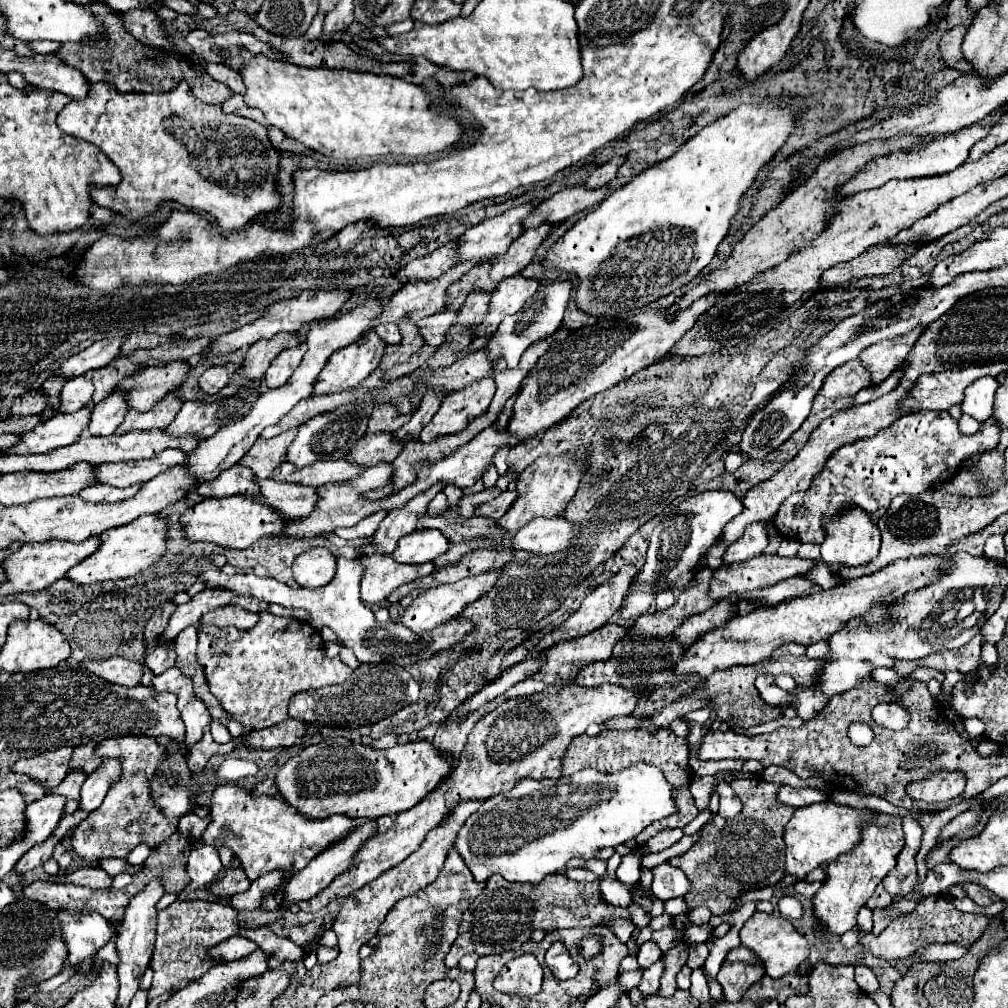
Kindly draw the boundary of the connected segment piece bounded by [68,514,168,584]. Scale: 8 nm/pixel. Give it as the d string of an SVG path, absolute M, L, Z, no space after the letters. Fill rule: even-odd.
M140 516L132 520L130 524L116 526L114 530L106 530L100 534L102 546L88 556L84 562L76 564L68 570L68 576L78 584L96 584L106 580L120 580L134 576L146 568L150 568L154 562L160 562L160 558L166 554L166 532L168 532L168 520L154 516Z

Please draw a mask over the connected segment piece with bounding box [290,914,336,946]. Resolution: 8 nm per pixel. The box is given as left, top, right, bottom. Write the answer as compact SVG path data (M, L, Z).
M326 914L326 916L316 916L312 922L308 922L306 926L300 926L300 928L292 928L292 932L290 932L290 938L298 944L298 946L304 946L306 942L310 942L314 936L316 936L316 932L318 932L318 928L324 924L326 928L332 928L332 922L334 922L334 918L336 918L336 914Z

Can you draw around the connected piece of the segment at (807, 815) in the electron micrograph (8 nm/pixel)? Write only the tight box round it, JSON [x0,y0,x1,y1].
[786,802,876,878]

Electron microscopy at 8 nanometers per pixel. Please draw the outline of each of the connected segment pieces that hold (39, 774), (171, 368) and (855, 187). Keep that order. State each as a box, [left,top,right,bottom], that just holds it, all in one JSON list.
[[12,746,74,788],[120,360,194,412],[840,120,996,196]]

